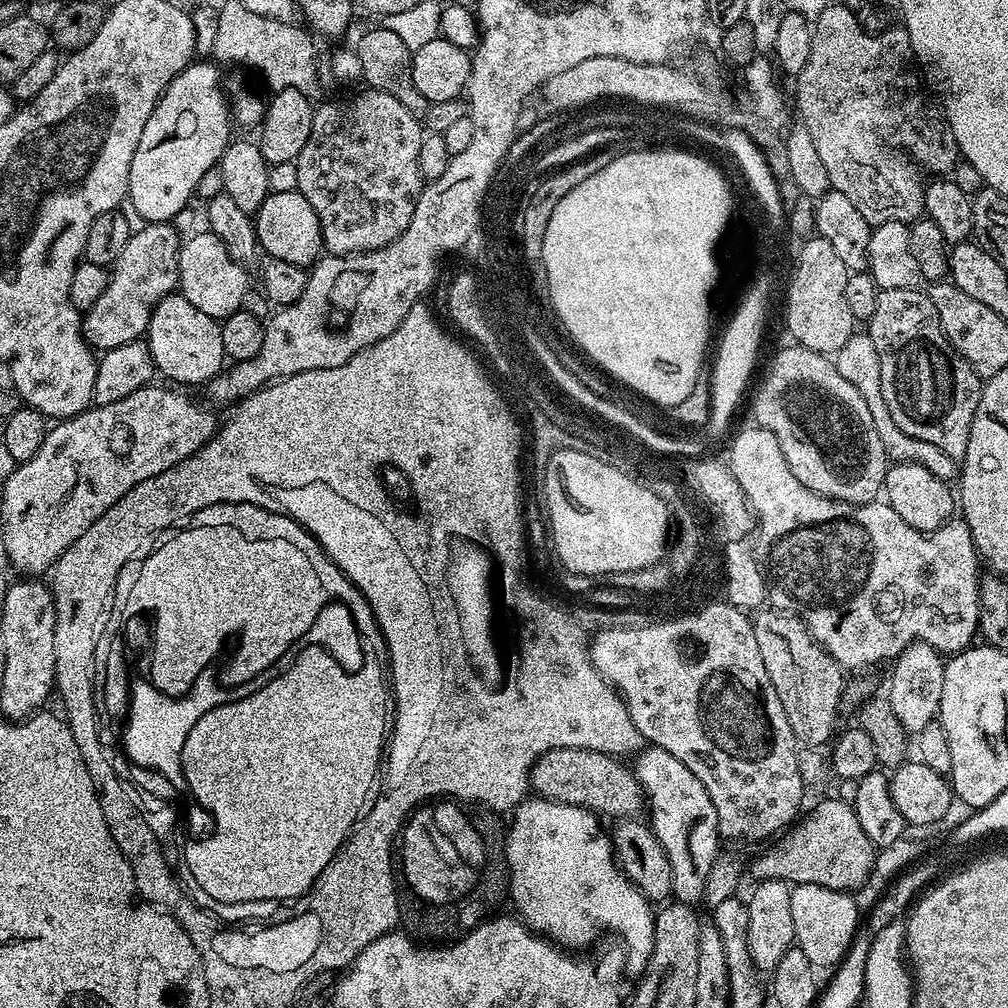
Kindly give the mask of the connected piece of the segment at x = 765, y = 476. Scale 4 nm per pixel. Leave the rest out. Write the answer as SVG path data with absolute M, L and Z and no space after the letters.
M759 426L751 427L744 428L736 437L735 435L731 437L732 449L729 450L728 456L726 455L726 463L731 468L734 478L738 478L738 486L742 486L744 497L748 499L754 513L754 520L758 525L758 536L760 532L761 546L769 548L768 564L766 560L767 579L771 583L772 580L776 583L777 590L788 599L787 607L804 621L804 625L812 631L812 637L840 663L841 668L851 670L851 668L872 668L875 664L886 663L887 665L889 662L895 662L902 654L902 650L906 650L906 646L917 642L934 646L941 654L955 654L969 647L975 641L972 639L977 639L980 627L980 581L982 579L980 564L982 568L982 560L978 555L976 543L972 541L968 523L964 519L953 518L938 530L919 532L914 530L914 526L910 526L910 522L902 522L902 518L886 502L847 504L818 494L802 486L802 482L794 478L790 466L786 466L782 446L778 446L778 438L774 438L770 430Z

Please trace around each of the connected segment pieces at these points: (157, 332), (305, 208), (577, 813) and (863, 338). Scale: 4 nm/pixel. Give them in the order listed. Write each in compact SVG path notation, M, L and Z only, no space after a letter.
M179 294L167 296L158 302L158 306L153 310L152 317L148 322L146 343L152 355L153 369L159 375L161 372L166 379L173 380L173 382L168 382L176 386L184 386L180 384L207 385L208 381L220 375L226 364L224 347L222 346L222 330L218 321L206 314L202 314L202 310L198 310L198 306L186 302L186 298Z
M298 190L295 192L269 191L262 206L254 214L254 223L256 225L256 243L267 255L282 258L282 262L294 262L294 266L303 269L307 269L320 259L324 248L320 219L318 214L314 214L314 206L310 206L310 202L306 202L306 198Z
M533 795L520 801L511 813L512 829L507 829L504 841L504 857L508 859L510 900L517 908L519 919L533 932L549 939L565 950L584 950L600 932L613 932L620 936L619 943L626 953L629 973L640 974L651 958L654 942L653 905L628 881L628 876L616 863L611 835L600 829L597 813L573 804L548 800Z
M856 330L834 354L834 363L838 374L846 378L862 394L866 400L866 406L870 406L870 419L874 422L874 430L878 430L878 438L882 438L882 446L886 450L889 461L905 464L914 462L918 466L926 466L930 474L934 474L939 480L952 482L958 476L957 461L950 458L950 454L945 454L943 450L938 450L931 442L922 442L922 438L914 438L906 434L890 418L890 410L886 406L886 398L882 398L882 366L878 366L878 350L874 350L874 342L870 342L867 331Z

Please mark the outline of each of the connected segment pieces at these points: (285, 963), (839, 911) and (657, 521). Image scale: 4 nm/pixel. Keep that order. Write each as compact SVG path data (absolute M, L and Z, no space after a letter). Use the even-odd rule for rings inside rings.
M305 907L300 910L297 916L292 916L289 920L282 921L281 924L272 924L269 928L256 928L253 932L247 932L244 928L228 928L225 932L218 930L212 935L216 940L214 942L216 952L232 964L238 964L238 966L270 966L270 968L278 968L278 970L288 970L288 968L298 966L300 962L304 962L312 954L312 950L318 942L318 930L320 930L318 920L314 918L312 911ZM242 944L250 944L256 948L252 948L252 950L250 948L238 948L236 950L236 946L242 946Z
M798 884L792 888L790 914L796 935L794 944L802 950L802 954L806 954L806 958L810 958L813 968L835 969L843 956L848 953L848 948L856 939L862 924L862 912L860 916L860 908L856 905L854 897L852 892L839 892L813 884Z
M563 452L552 461L548 490L550 511L556 520L556 539L551 546L555 559L560 559L567 571L611 577L618 572L648 568L665 555L670 540L670 508L665 497L648 496L632 480L616 476L612 468L604 468L604 464L588 460L588 456L576 456L576 452Z

